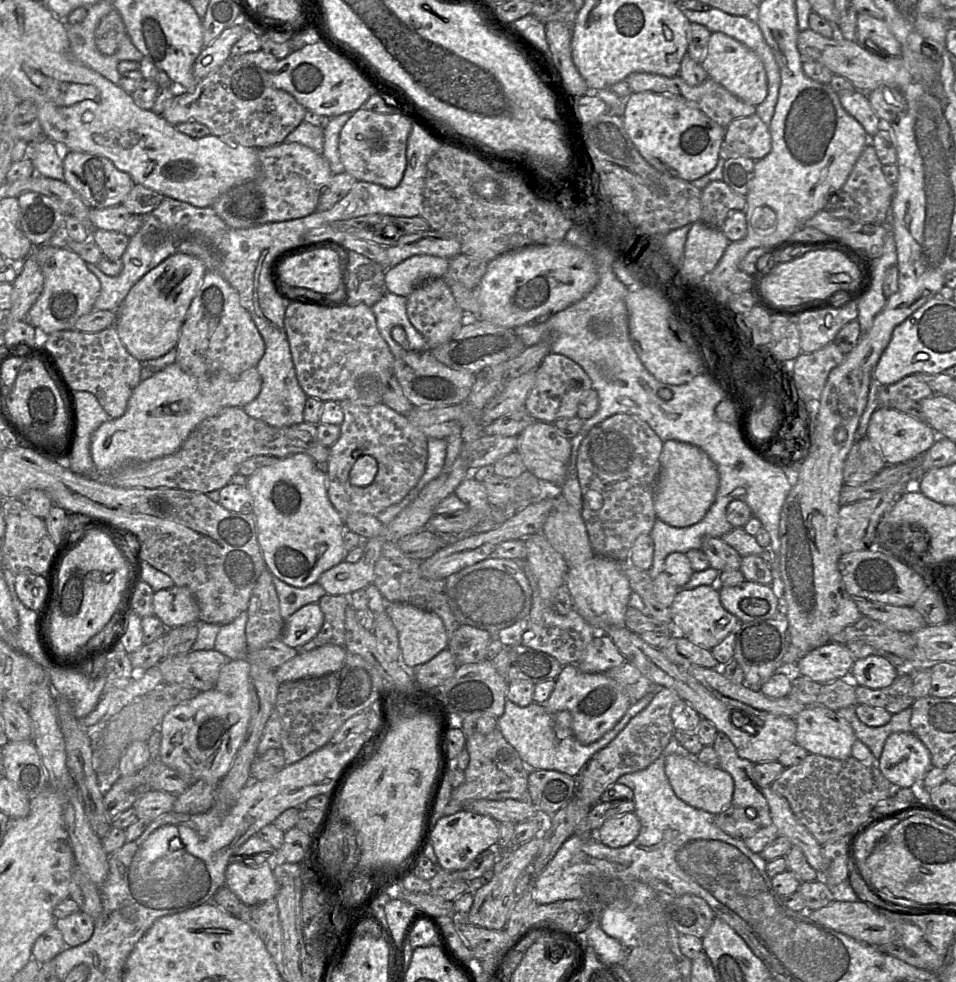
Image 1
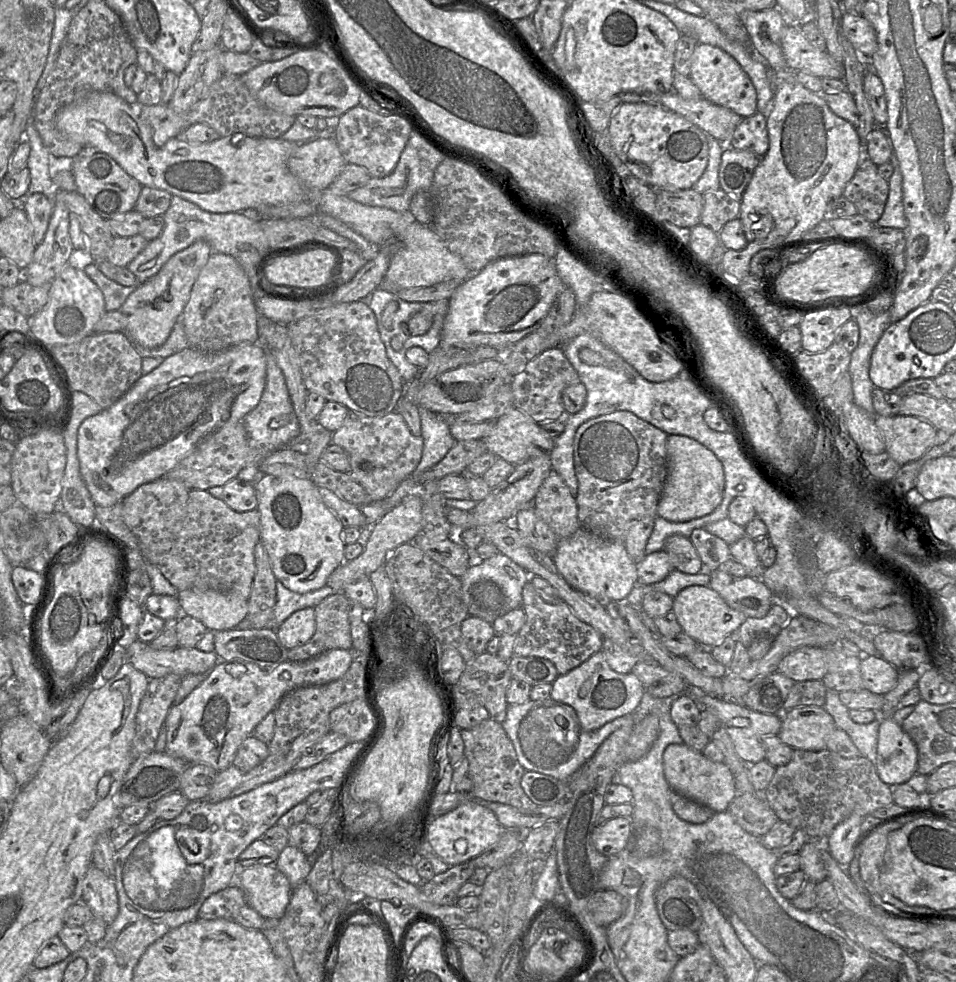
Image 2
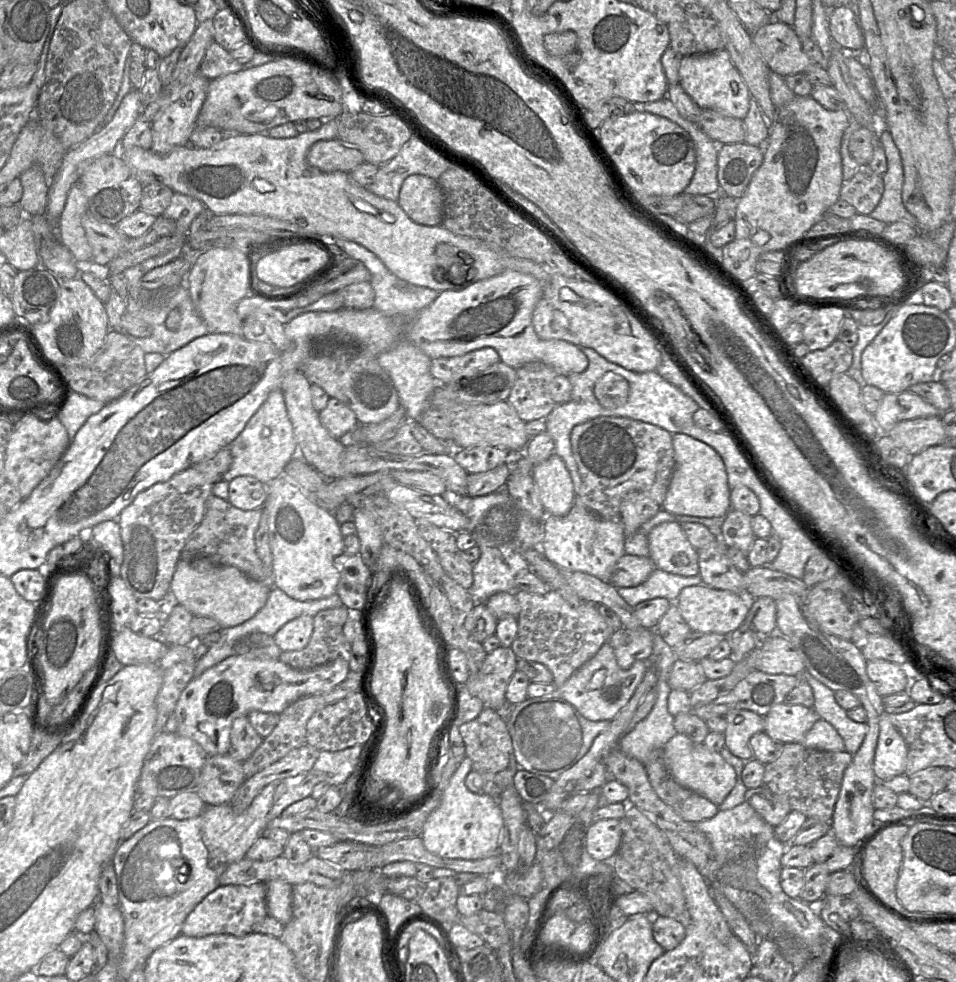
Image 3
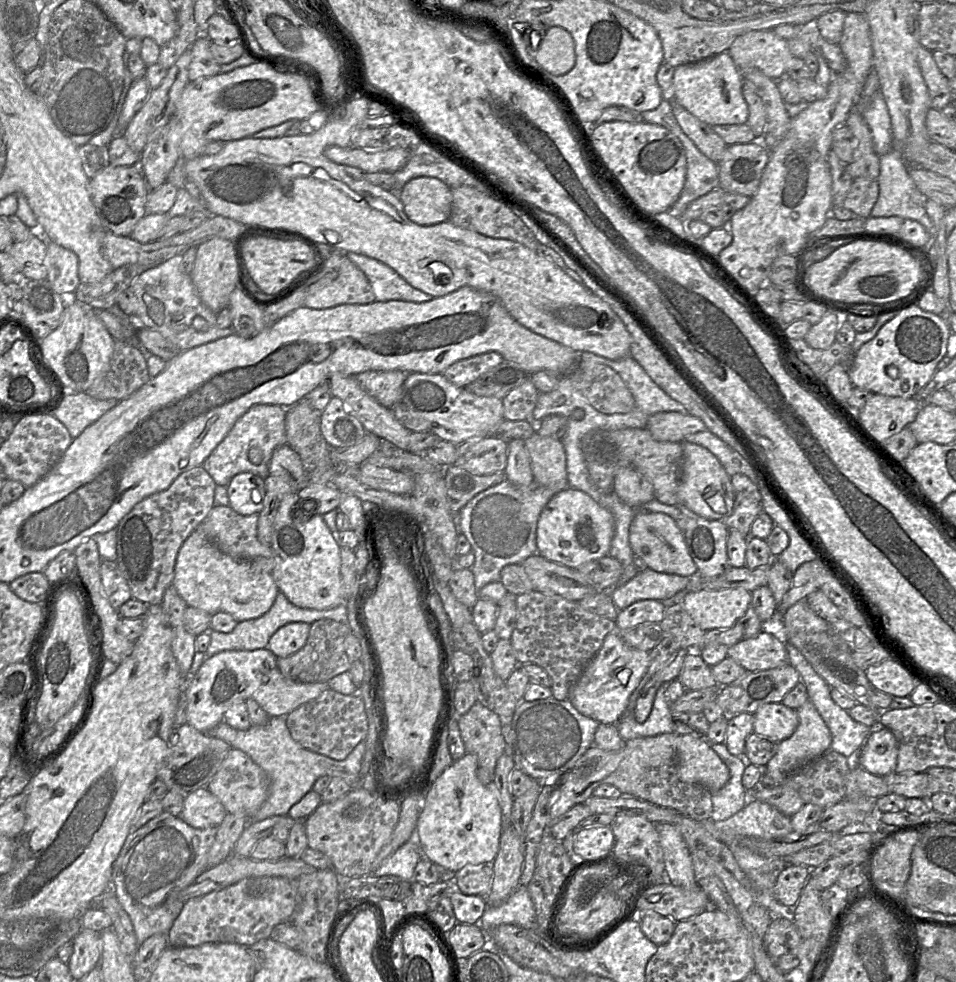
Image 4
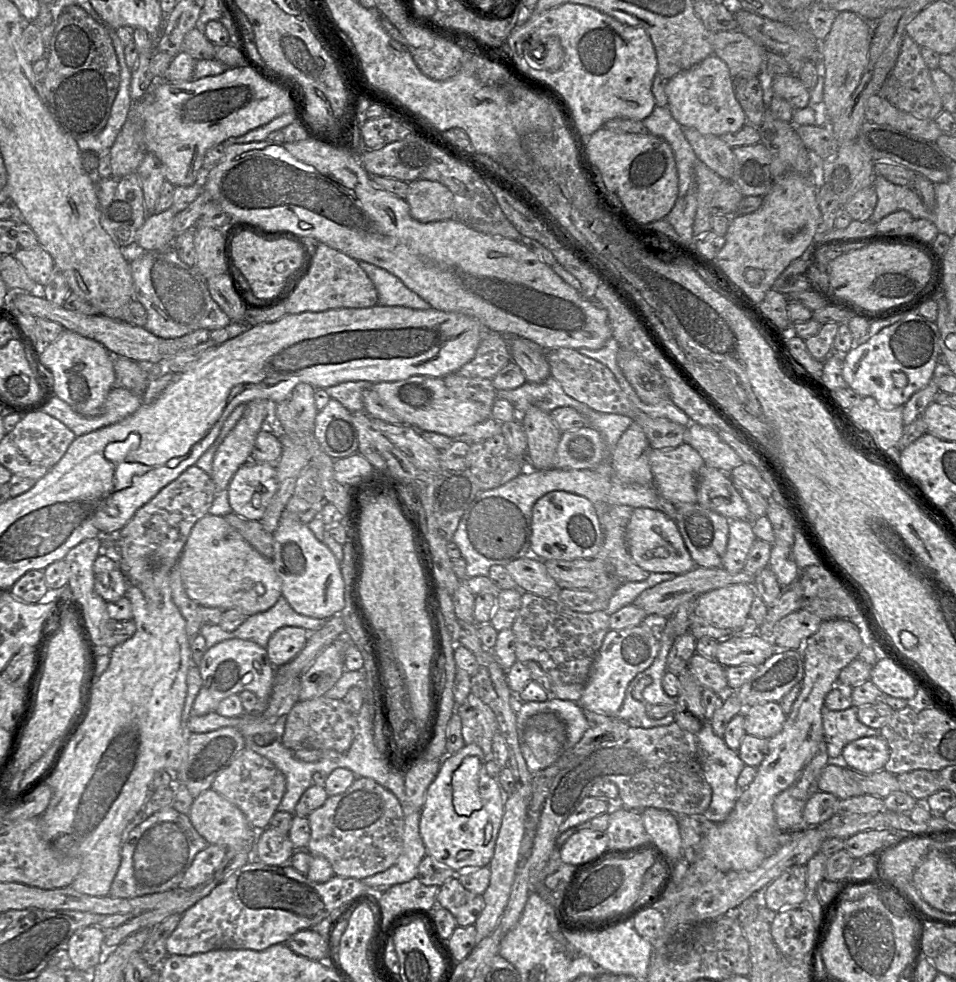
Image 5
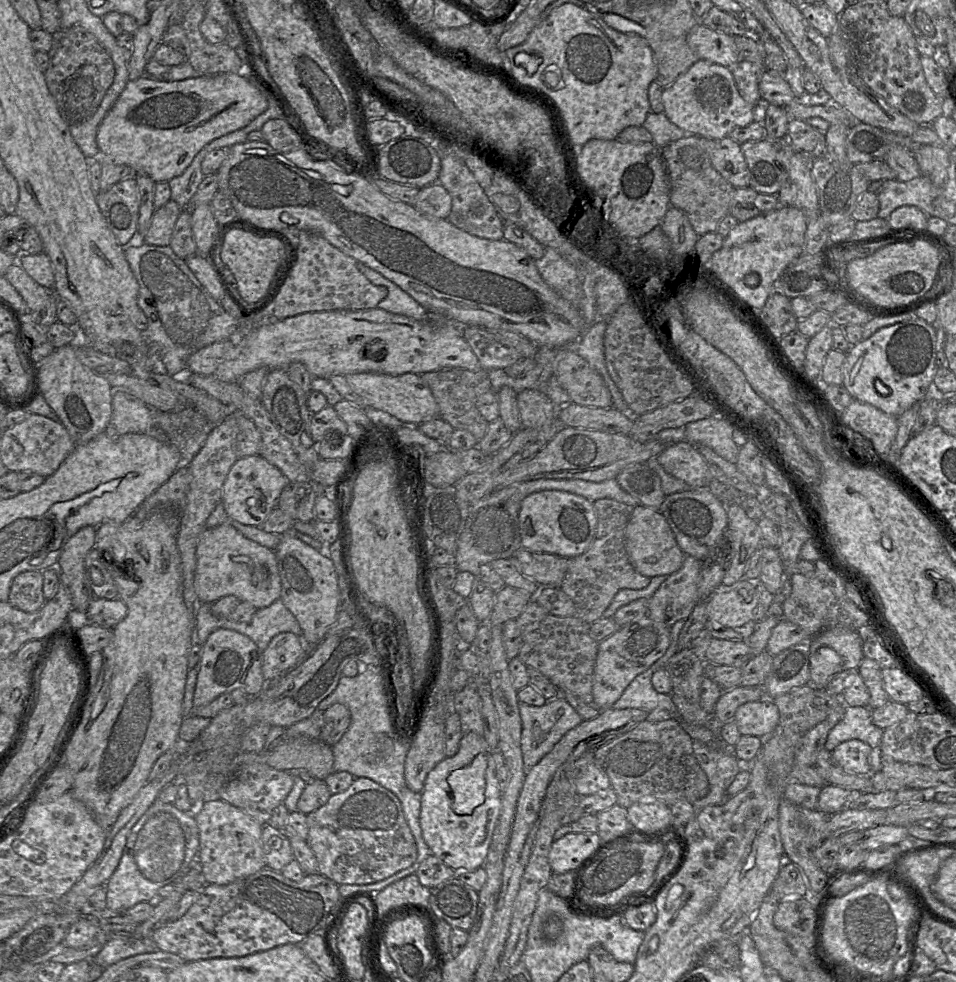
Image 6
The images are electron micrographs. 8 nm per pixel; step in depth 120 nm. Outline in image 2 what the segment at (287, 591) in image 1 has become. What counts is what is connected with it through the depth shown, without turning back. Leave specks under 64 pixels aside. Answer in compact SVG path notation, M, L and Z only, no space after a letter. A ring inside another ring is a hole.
M277 580L277 601L273 612L273 628L271 629L277 630L294 612L308 607L316 607L323 599L335 593L337 592L327 585L307 593L297 593L289 590Z

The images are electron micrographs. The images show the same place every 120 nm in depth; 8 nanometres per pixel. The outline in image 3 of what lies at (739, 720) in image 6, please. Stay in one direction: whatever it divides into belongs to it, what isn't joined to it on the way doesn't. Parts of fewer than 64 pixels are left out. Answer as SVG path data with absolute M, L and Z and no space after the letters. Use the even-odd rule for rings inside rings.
M780 703L764 716L764 733L783 744L801 743L818 719L812 708Z

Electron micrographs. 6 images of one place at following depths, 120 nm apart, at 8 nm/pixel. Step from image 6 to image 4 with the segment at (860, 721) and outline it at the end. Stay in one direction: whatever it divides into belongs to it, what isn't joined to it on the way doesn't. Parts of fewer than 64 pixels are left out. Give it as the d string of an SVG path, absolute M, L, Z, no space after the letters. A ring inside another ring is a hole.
M786 643L786 650L788 663L799 673L801 682L803 682L807 688L809 700L813 703L830 730L832 736L830 750L838 752L850 759L854 759L872 732L872 729L853 720L847 710L841 708L832 700L830 695L831 687L814 671L811 664L796 647L790 643Z

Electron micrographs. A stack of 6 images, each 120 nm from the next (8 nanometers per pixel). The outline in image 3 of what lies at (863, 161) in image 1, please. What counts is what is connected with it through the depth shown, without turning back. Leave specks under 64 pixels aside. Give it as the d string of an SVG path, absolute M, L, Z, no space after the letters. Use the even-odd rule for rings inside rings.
M865 164L859 166L850 180L843 181L839 199L852 205L857 213L870 215L878 205L883 191L882 176Z

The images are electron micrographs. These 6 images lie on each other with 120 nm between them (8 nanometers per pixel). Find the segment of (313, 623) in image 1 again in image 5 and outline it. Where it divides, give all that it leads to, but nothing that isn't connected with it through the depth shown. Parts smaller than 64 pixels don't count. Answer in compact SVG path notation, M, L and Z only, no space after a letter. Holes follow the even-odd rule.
M284 626L275 631L266 647L269 660L274 668L287 664L305 647L308 632L300 627Z

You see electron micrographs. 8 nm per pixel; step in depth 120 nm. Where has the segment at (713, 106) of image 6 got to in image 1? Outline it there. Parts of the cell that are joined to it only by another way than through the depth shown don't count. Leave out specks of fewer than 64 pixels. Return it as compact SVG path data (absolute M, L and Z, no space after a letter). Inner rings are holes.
M722 32L712 33L706 57L701 65L708 78L748 104L758 106L767 96L767 77L760 57L741 42Z

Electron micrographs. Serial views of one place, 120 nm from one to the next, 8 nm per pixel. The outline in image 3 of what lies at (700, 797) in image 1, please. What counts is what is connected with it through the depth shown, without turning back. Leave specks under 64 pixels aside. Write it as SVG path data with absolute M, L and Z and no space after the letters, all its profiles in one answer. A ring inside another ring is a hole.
M677 733L664 745L662 756L666 768L675 782L704 796L717 806L724 801L735 786L734 768L718 752L709 750L703 742L694 742L685 735Z

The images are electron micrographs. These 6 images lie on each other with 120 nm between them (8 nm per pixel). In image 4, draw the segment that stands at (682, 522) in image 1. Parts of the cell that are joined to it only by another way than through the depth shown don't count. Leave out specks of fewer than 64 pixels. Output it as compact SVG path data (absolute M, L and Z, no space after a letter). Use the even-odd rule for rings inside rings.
M683 441L682 446L682 476L677 491L679 506L685 506L708 520L725 521L732 514L736 496L730 481L731 476L707 448L687 441Z

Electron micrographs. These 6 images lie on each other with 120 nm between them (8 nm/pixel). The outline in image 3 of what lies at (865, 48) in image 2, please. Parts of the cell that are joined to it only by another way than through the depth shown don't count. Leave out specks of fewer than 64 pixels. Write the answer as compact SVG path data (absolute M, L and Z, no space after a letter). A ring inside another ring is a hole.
M838 5L828 14L829 33L834 44L843 50L861 50L865 46L862 28L850 7Z

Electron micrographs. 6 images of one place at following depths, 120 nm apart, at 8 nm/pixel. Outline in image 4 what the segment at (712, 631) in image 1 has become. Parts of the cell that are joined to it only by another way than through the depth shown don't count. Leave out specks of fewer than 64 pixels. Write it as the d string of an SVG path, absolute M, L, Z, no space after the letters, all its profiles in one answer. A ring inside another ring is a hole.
M743 588L686 593L682 605L704 631L732 627L747 611L752 594Z

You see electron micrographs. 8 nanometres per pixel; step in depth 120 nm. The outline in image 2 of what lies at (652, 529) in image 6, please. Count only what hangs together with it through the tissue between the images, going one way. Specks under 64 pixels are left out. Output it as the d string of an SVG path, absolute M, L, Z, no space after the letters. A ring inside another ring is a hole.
M679 534L669 536L664 542L663 550L676 570L698 574L704 569L703 562L689 537Z

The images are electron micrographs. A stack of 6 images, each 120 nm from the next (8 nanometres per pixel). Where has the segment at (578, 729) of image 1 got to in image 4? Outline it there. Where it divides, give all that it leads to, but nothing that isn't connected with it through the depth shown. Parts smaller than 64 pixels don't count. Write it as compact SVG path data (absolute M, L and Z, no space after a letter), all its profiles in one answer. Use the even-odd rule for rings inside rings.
M619 631L608 634L570 690L568 700L584 716L599 723L617 724L626 712L630 695L639 686L650 662L647 651L634 649L622 639Z

